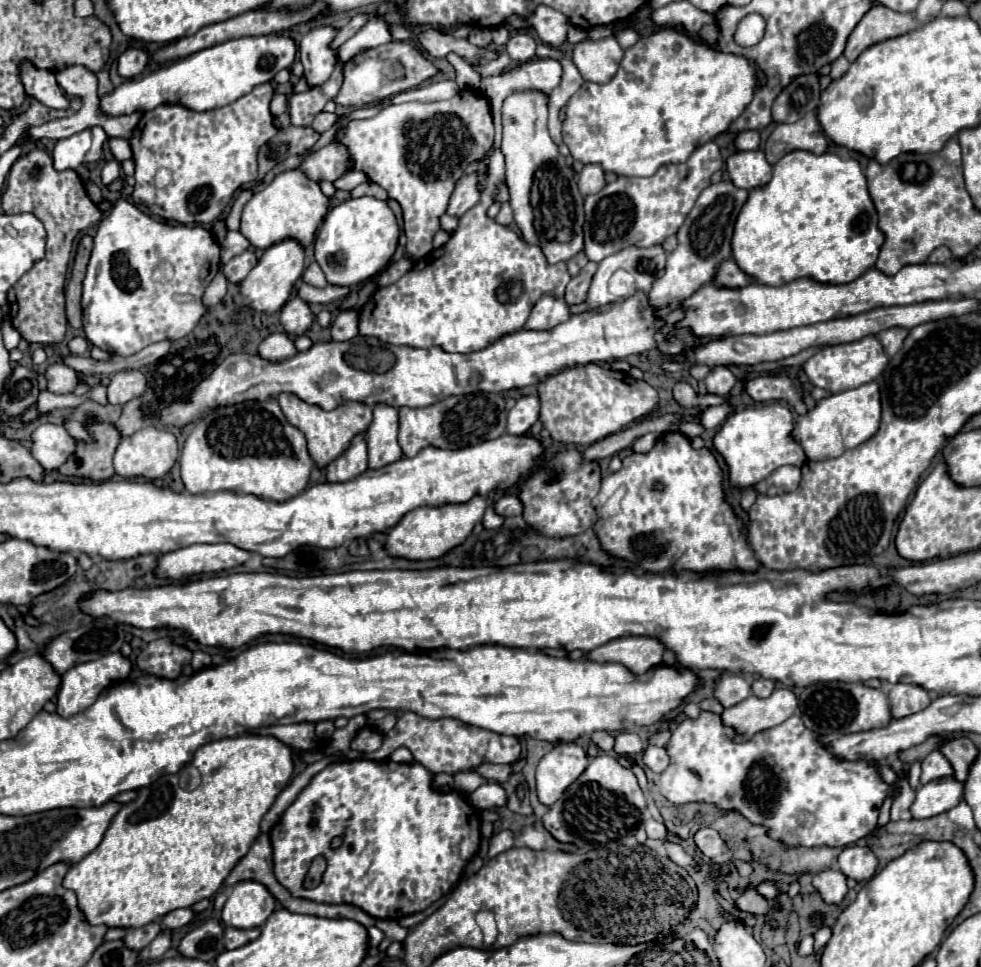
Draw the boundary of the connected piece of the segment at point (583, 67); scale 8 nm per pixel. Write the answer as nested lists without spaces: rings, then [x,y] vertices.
[[[616,38],[582,40],[574,46],[572,62],[586,82],[606,84],[612,80],[624,52]]]

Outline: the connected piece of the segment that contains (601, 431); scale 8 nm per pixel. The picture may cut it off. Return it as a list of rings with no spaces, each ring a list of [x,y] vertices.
[[[584,364],[566,368],[540,382],[538,400],[540,422],[550,432],[552,440],[590,446],[650,414],[656,408],[658,394],[650,384],[644,380],[634,380],[626,372],[606,370],[598,364]]]

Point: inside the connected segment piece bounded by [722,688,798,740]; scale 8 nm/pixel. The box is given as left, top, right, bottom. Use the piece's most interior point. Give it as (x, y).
(754, 714)

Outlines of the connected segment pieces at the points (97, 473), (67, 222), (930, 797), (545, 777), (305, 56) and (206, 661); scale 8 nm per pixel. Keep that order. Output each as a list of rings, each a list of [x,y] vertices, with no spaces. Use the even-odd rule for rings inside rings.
[[[90,418],[86,426],[92,442],[76,440],[76,452],[58,468],[64,476],[78,476],[78,478],[92,478],[96,482],[110,480],[114,476],[112,456],[120,440],[120,432],[114,424],[100,424]]]
[[[32,148],[22,154],[10,168],[6,190],[2,194],[2,208],[6,214],[30,212],[38,216],[48,232],[46,258],[40,260],[26,276],[10,288],[8,304],[14,328],[30,344],[56,344],[64,338],[66,332],[66,312],[64,312],[64,282],[66,268],[72,252],[72,242],[82,228],[96,226],[102,220],[102,210],[92,204],[86,196],[84,184],[74,170],[58,172],[52,166],[52,158],[46,150]],[[32,152],[32,154],[30,154]]]
[[[954,776],[934,780],[930,784],[920,786],[916,792],[912,810],[910,810],[912,818],[924,820],[924,818],[932,818],[942,812],[948,812],[950,808],[954,808],[960,802],[962,790],[964,790],[964,786]]]
[[[566,742],[544,754],[536,766],[536,792],[540,802],[552,806],[562,792],[578,780],[586,766],[588,756],[574,742]]]
[[[316,26],[300,42],[300,60],[304,64],[304,74],[310,86],[324,84],[334,70],[336,56],[332,56],[332,40],[338,28]]]
[[[196,650],[194,652],[194,658],[192,658],[192,668],[194,670],[202,670],[202,668],[208,668],[212,662],[210,662],[210,654],[208,652],[202,652],[202,650]]]

